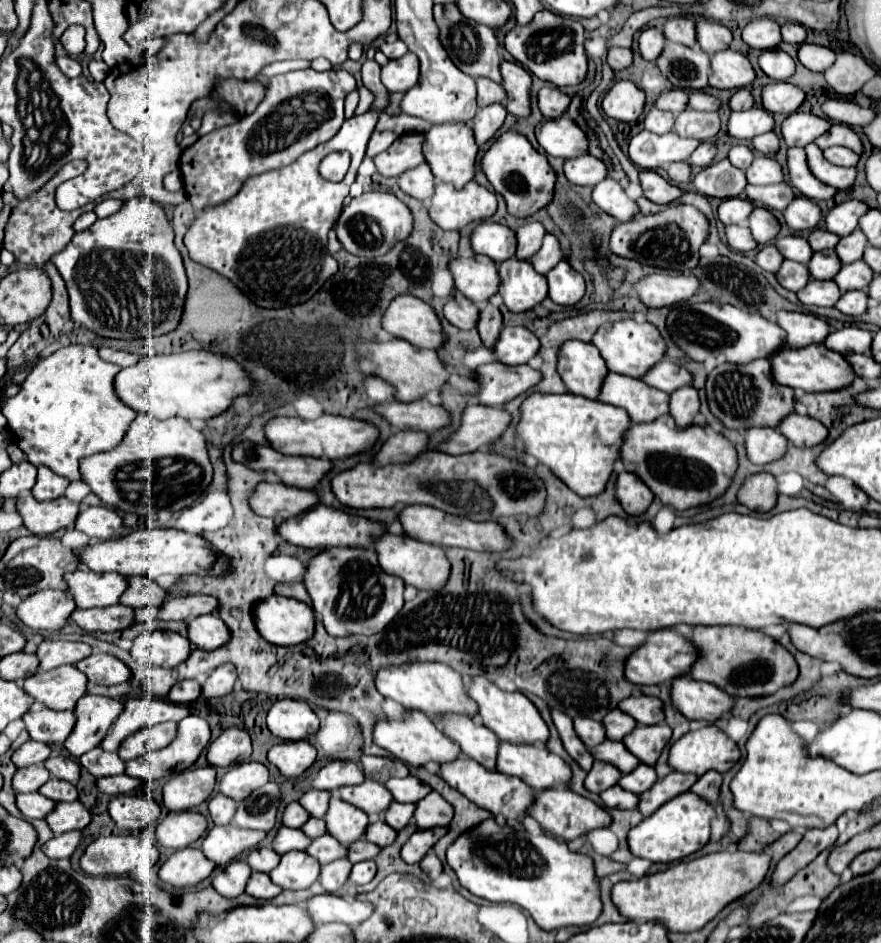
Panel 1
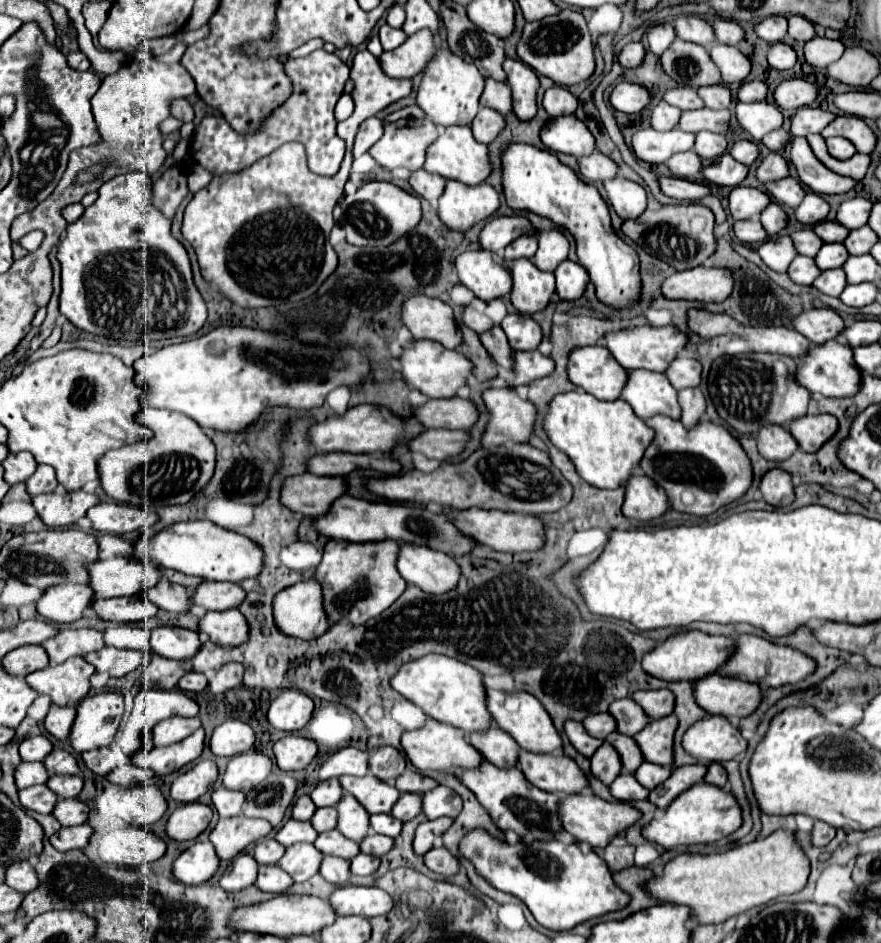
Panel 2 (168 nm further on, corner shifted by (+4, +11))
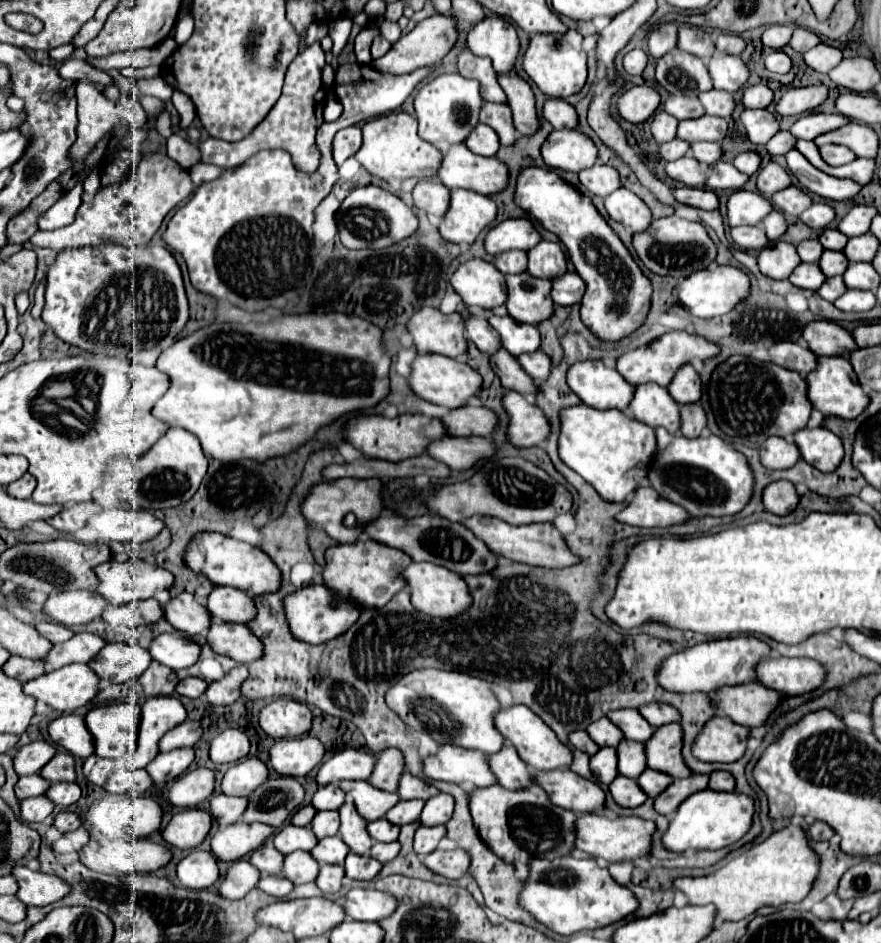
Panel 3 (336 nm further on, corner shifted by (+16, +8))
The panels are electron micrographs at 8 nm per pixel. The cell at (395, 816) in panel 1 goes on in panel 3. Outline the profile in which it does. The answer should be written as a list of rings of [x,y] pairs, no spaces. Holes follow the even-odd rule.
[[[420,799],[398,801],[398,803],[386,813],[386,819],[392,821],[394,825],[406,825],[406,823],[412,823],[412,821],[416,821],[416,819],[420,817],[422,807],[424,807],[424,801],[420,801]]]

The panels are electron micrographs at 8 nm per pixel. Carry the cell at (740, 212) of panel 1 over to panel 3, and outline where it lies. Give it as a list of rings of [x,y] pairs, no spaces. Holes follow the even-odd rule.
[[[734,191],[728,199],[728,223],[730,227],[740,225],[760,225],[762,219],[774,211],[772,203],[760,193],[752,191]]]

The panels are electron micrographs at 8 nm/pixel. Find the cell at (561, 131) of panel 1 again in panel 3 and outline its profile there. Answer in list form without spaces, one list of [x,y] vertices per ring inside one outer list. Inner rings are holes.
[[[552,131],[542,147],[544,163],[552,169],[578,173],[598,159],[598,149],[590,137],[580,131]]]

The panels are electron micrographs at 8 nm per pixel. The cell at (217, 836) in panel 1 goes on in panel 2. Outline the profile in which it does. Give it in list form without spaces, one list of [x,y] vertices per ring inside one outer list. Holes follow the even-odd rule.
[[[234,816],[234,818],[220,818],[214,830],[208,834],[208,838],[214,844],[218,858],[230,860],[232,856],[240,854],[248,844],[258,842],[270,832],[272,826],[266,820]]]

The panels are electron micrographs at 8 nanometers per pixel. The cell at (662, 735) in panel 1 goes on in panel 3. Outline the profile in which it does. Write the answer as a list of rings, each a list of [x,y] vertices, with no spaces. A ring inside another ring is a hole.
[[[668,723],[656,729],[656,735],[646,743],[648,767],[664,771],[670,777],[694,775],[682,757],[682,727],[680,723]]]

